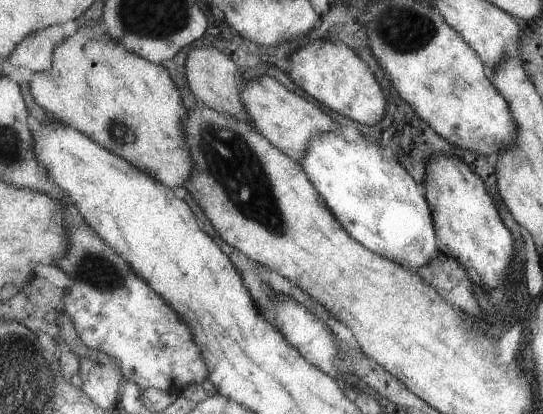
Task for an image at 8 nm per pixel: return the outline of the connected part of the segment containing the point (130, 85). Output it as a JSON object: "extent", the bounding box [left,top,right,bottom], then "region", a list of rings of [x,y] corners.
{"extent":[31,23,197,193],"region":[[[103,23],[77,29],[73,37],[61,43],[55,53],[53,69],[45,73],[33,73],[31,91],[37,103],[55,115],[55,121],[89,135],[105,149],[117,153],[141,171],[155,177],[161,185],[167,185],[179,193],[185,191],[185,183],[191,179],[197,159],[193,155],[193,147],[187,143],[189,135],[185,125],[191,115],[185,109],[183,97],[165,67],[131,53],[125,45],[111,39]]]}

